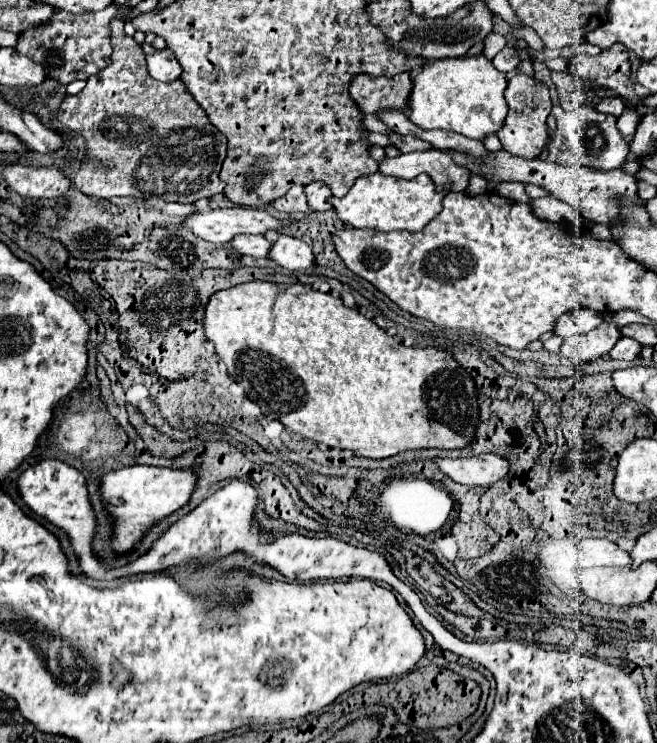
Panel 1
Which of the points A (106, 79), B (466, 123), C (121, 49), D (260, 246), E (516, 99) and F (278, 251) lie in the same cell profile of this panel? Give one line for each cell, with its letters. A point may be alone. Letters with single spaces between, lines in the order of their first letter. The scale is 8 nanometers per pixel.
A C
B
D
E
F

